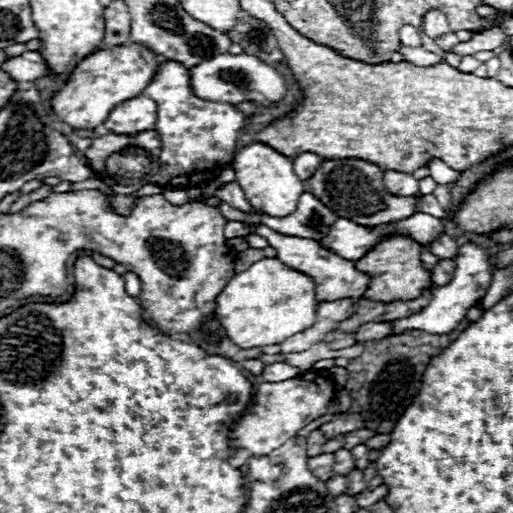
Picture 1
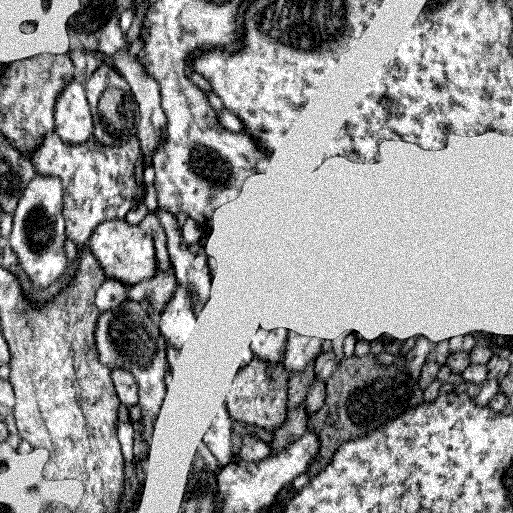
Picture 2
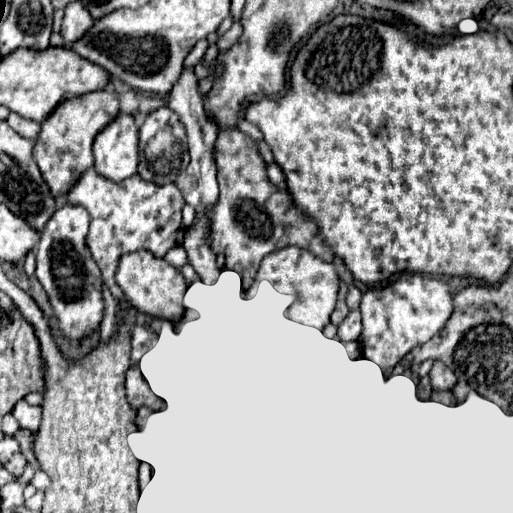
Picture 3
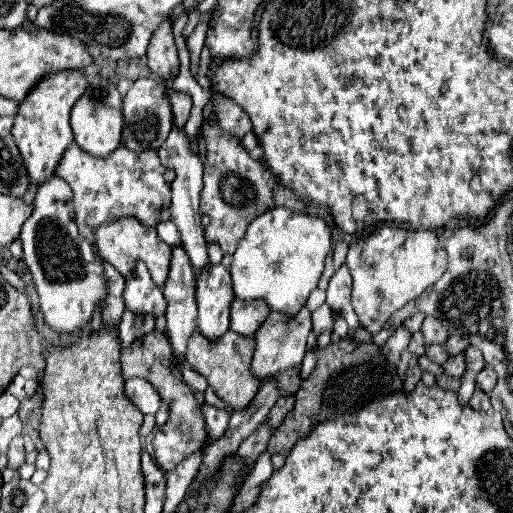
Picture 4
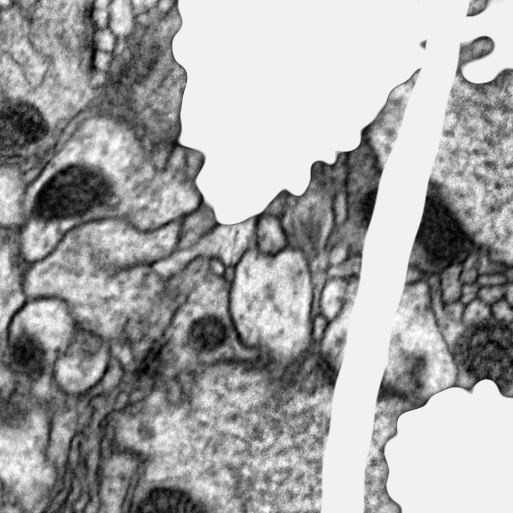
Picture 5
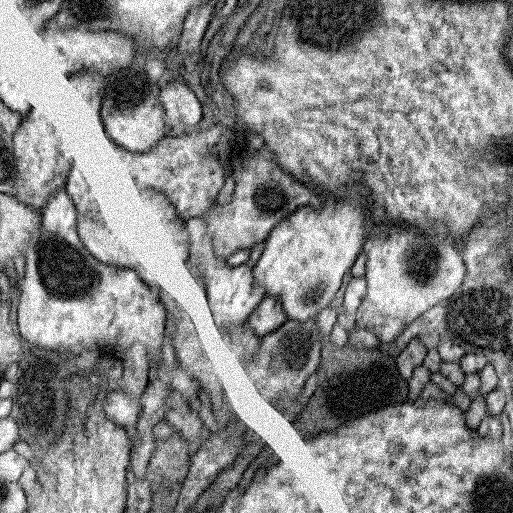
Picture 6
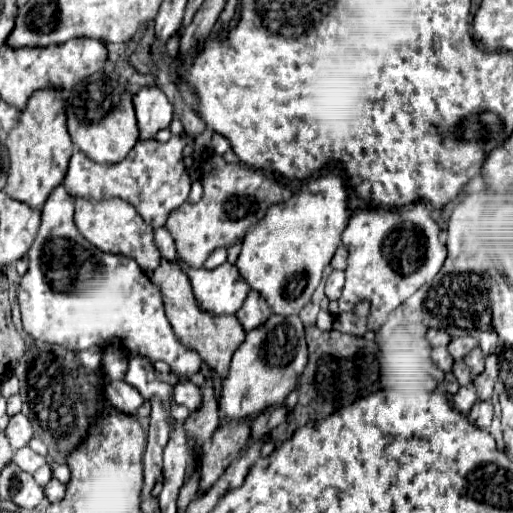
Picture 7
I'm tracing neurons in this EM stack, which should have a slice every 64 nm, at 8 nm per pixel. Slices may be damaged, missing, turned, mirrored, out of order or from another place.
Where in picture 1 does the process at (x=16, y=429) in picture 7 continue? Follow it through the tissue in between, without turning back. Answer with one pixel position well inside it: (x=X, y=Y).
(x=436, y=24)

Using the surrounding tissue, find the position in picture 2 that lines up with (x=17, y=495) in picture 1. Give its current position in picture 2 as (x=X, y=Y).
(x=493, y=32)

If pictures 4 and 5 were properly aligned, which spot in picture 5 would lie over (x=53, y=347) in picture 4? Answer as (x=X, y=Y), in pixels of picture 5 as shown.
(x=114, y=112)

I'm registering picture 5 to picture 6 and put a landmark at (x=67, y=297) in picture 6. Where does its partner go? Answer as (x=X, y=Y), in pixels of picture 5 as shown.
(x=98, y=169)

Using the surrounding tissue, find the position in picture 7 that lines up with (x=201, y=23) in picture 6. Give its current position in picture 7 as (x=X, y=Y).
(x=173, y=18)

